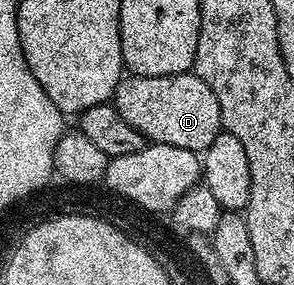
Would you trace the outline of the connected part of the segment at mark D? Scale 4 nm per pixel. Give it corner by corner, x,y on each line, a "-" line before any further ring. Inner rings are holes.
186,73
183,75
164,75
163,77
147,77
146,75
126,74
121,80
121,84
115,89
111,100
112,106
117,108
117,111
123,117
123,121
127,121
127,125
131,125
145,136
149,143
162,143
163,145
179,145
179,149
187,149
188,151
196,151
203,153
211,145
211,141
215,141
215,137
220,135
223,128
221,125
221,114
219,113
219,101
215,101
215,93
211,93
211,89
207,85
207,81
203,81
196,73

